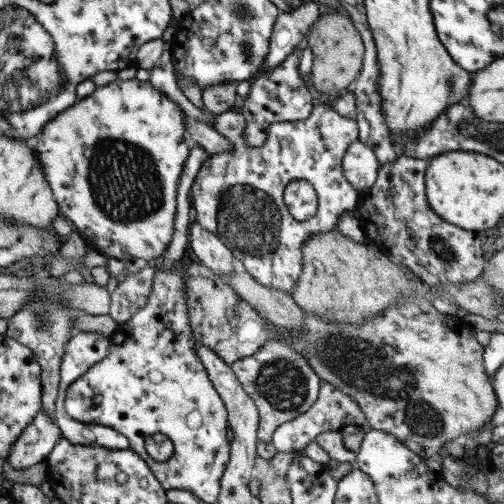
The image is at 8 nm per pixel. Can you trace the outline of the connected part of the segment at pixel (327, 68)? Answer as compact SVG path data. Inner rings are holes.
M329 9L329 13L319 14L311 24L304 39L304 46L309 46L312 63L307 80L317 92L337 95L340 91L350 89L362 67L363 42L359 32L353 28L347 14Z

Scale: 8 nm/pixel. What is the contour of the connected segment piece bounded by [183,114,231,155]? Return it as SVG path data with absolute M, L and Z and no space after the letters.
M183 114L183 128L187 134L189 149L199 146L203 152L207 152L209 155L221 151L231 151L229 140L225 136L221 136L219 132L215 132L212 125L207 125L207 123L196 119L189 120L189 117Z

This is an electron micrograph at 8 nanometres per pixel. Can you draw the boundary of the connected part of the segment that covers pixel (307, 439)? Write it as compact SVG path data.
M321 380L315 402L304 413L277 425L277 428L273 430L271 444L279 452L301 451L303 447L312 442L317 434L325 431L341 434L355 434L357 432L365 434L369 430L371 430L371 426L365 420L365 416L361 414L357 402L353 402L345 392L337 390L333 384Z

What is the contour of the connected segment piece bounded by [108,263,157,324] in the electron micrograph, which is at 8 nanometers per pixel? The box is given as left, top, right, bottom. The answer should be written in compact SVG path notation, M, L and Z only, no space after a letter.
M147 264L139 272L118 282L117 287L110 292L110 307L108 315L118 324L123 324L131 318L132 314L143 307L151 292L154 275L156 274L156 265Z

